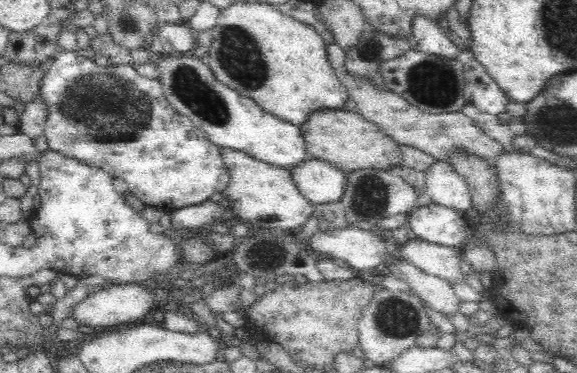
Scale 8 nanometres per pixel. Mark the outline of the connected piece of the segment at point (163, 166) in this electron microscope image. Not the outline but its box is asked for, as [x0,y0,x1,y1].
[39,50,230,212]

